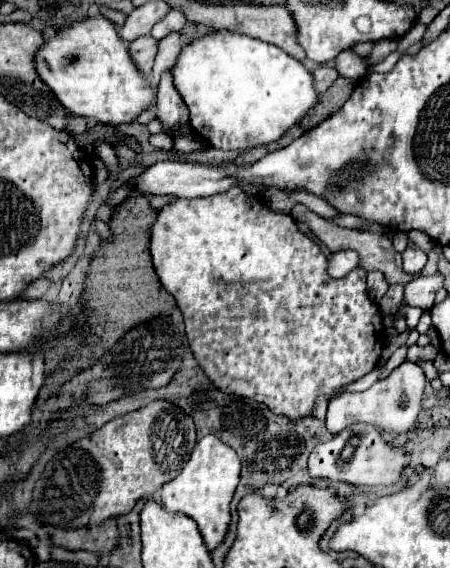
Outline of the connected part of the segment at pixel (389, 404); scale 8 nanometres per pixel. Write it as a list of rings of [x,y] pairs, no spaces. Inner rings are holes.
[[[403,361],[387,379],[373,383],[367,391],[343,393],[343,395],[335,397],[329,403],[325,427],[333,435],[337,435],[339,431],[343,431],[345,427],[349,427],[353,423],[371,423],[371,425],[379,427],[383,433],[391,433],[391,435],[409,433],[413,423],[417,421],[417,415],[421,409],[423,387],[425,387],[425,375],[423,375],[421,367],[413,361]]]

